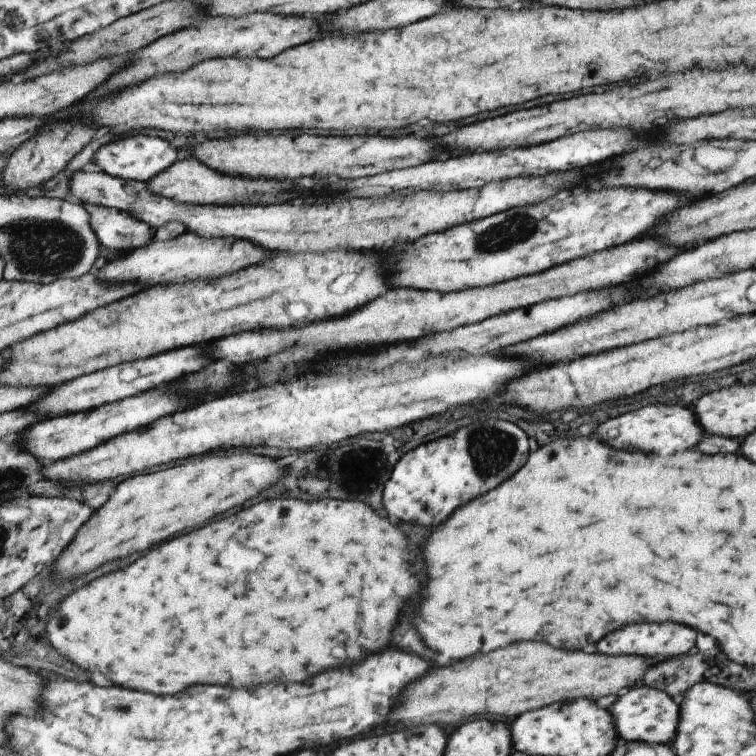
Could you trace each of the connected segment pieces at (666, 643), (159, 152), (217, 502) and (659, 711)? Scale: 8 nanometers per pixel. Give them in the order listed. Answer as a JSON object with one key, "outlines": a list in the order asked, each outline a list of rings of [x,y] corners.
{"outlines":[[[[632,624],[608,634],[596,644],[596,648],[602,654],[628,654],[645,658],[649,656],[681,657],[683,654],[690,653],[696,636],[698,634],[694,630],[678,624]]],[[[132,134],[130,138],[120,138],[114,142],[104,144],[100,150],[96,150],[93,161],[103,173],[122,179],[123,181],[147,182],[155,174],[166,170],[176,162],[176,150],[162,138],[144,136],[144,134]]],[[[234,452],[208,454],[202,458],[192,458],[192,462],[188,460],[184,464],[178,464],[176,468],[172,466],[160,472],[128,478],[116,488],[116,494],[108,500],[108,504],[96,510],[88,518],[88,522],[82,524],[74,540],[58,556],[56,564],[48,568],[54,568],[56,580],[53,582],[78,578],[110,560],[126,558],[136,552],[140,554],[176,534],[206,524],[214,516],[238,508],[248,498],[258,496],[264,488],[278,482],[280,476],[282,468],[276,466],[272,458]]],[[[633,686],[608,710],[615,720],[616,734],[621,741],[640,741],[650,744],[669,745],[676,738],[679,723],[679,699],[673,699],[663,690]]]]}

